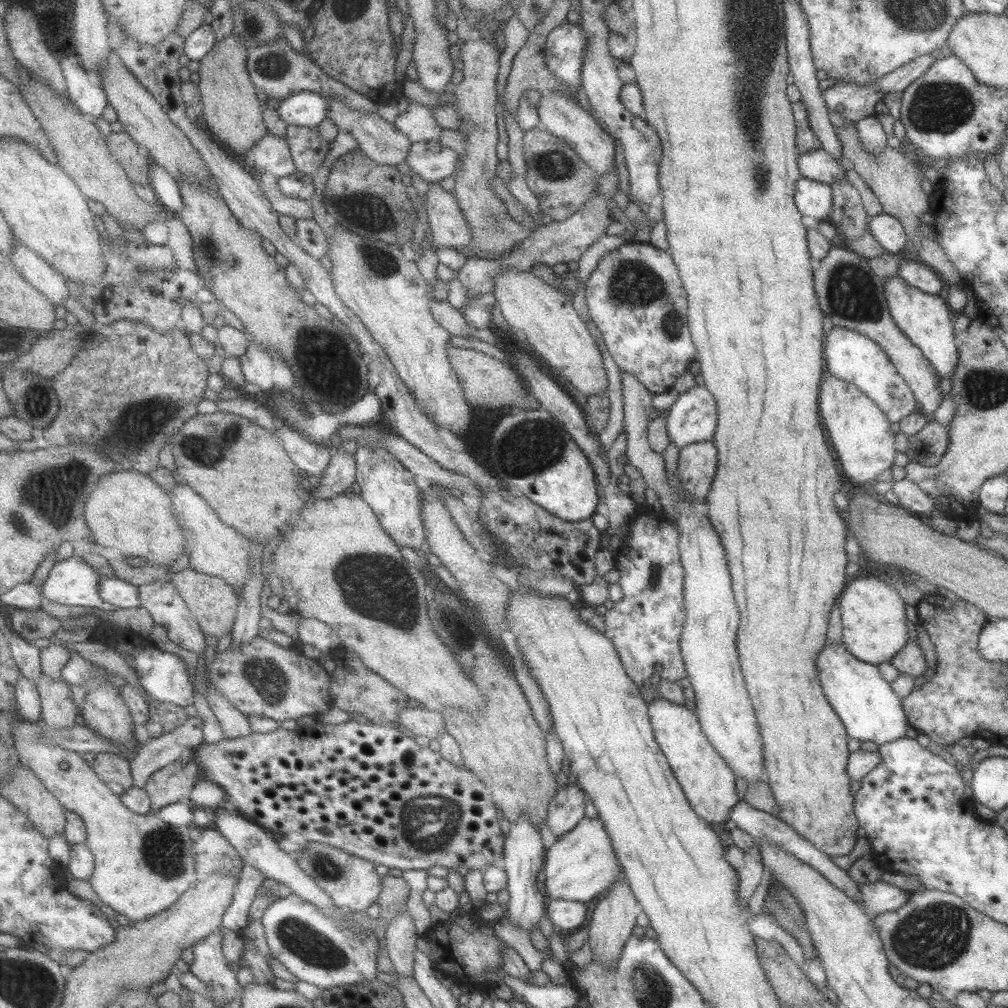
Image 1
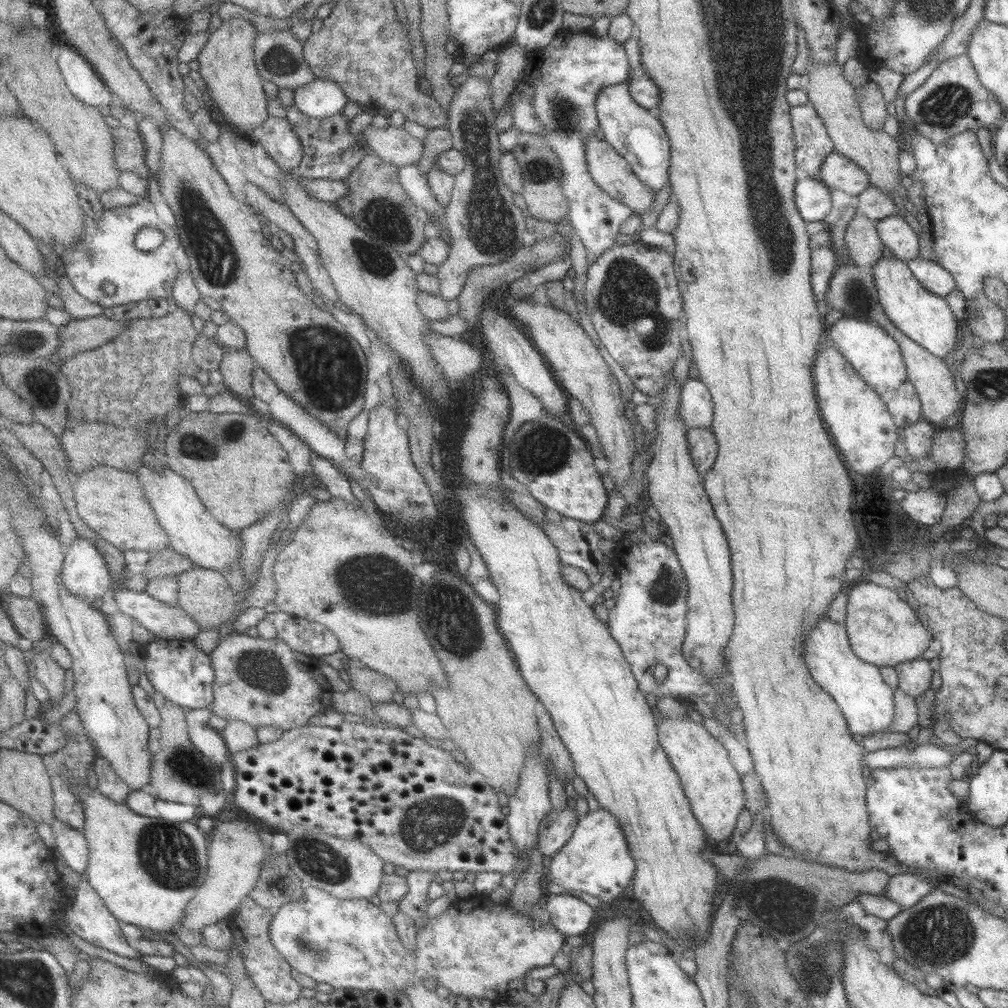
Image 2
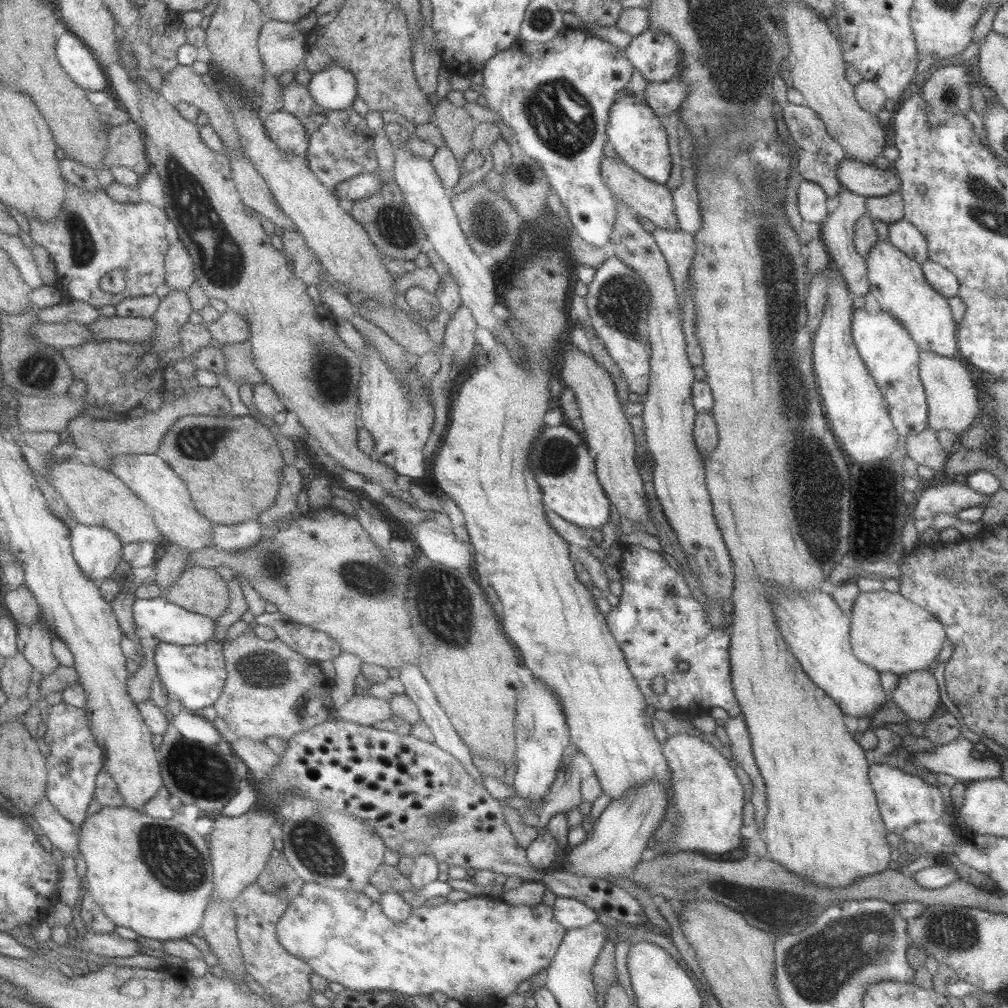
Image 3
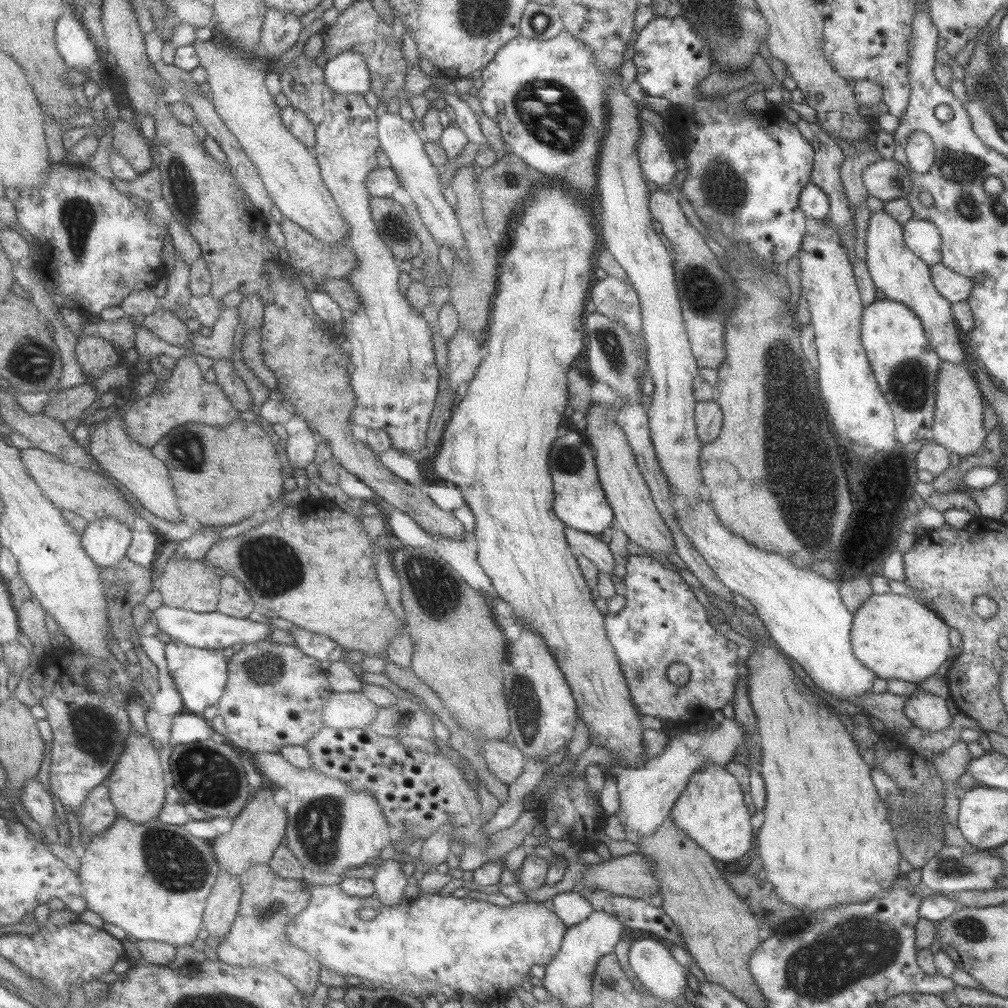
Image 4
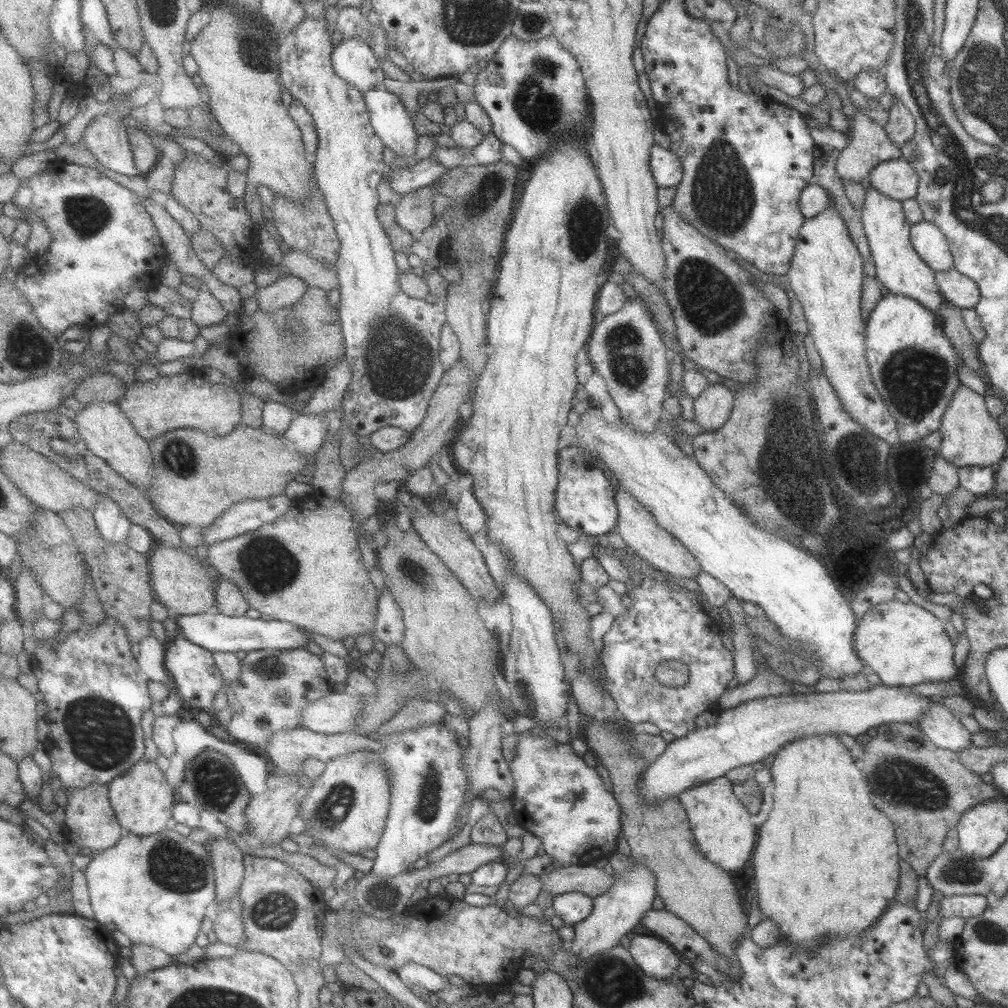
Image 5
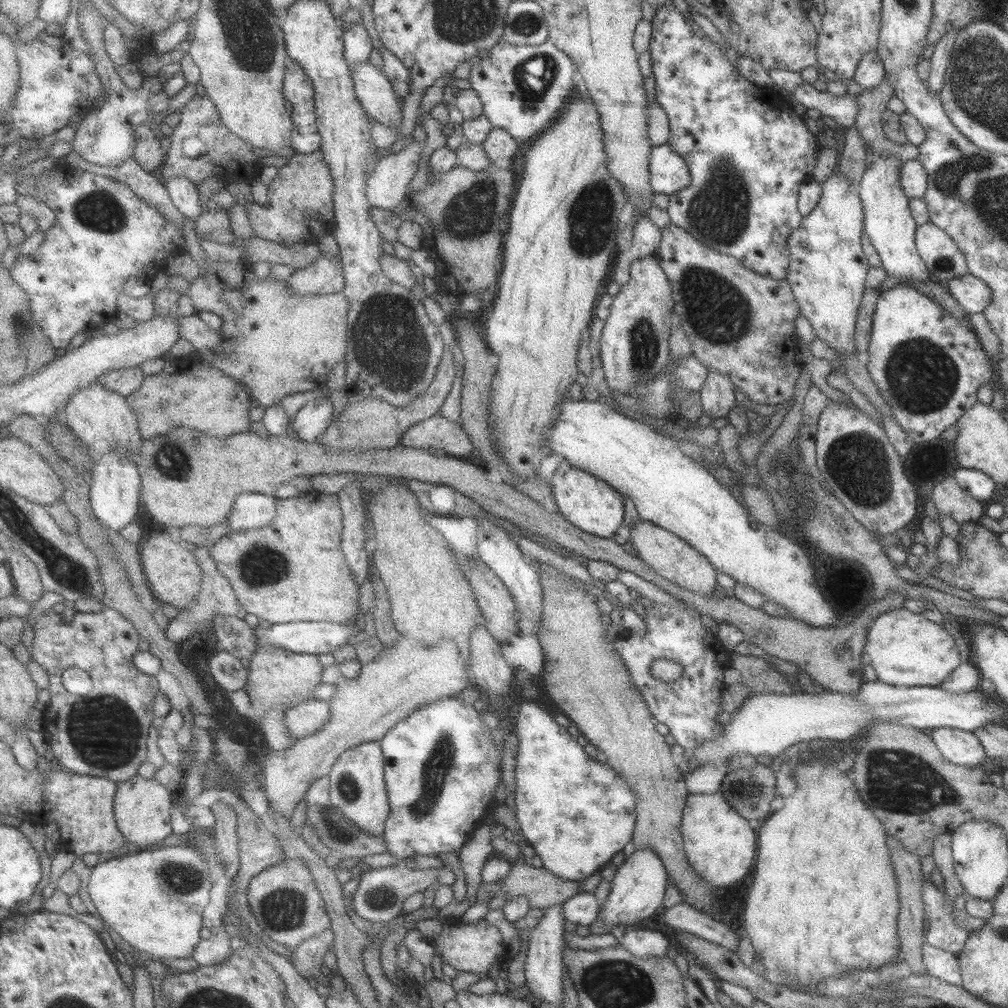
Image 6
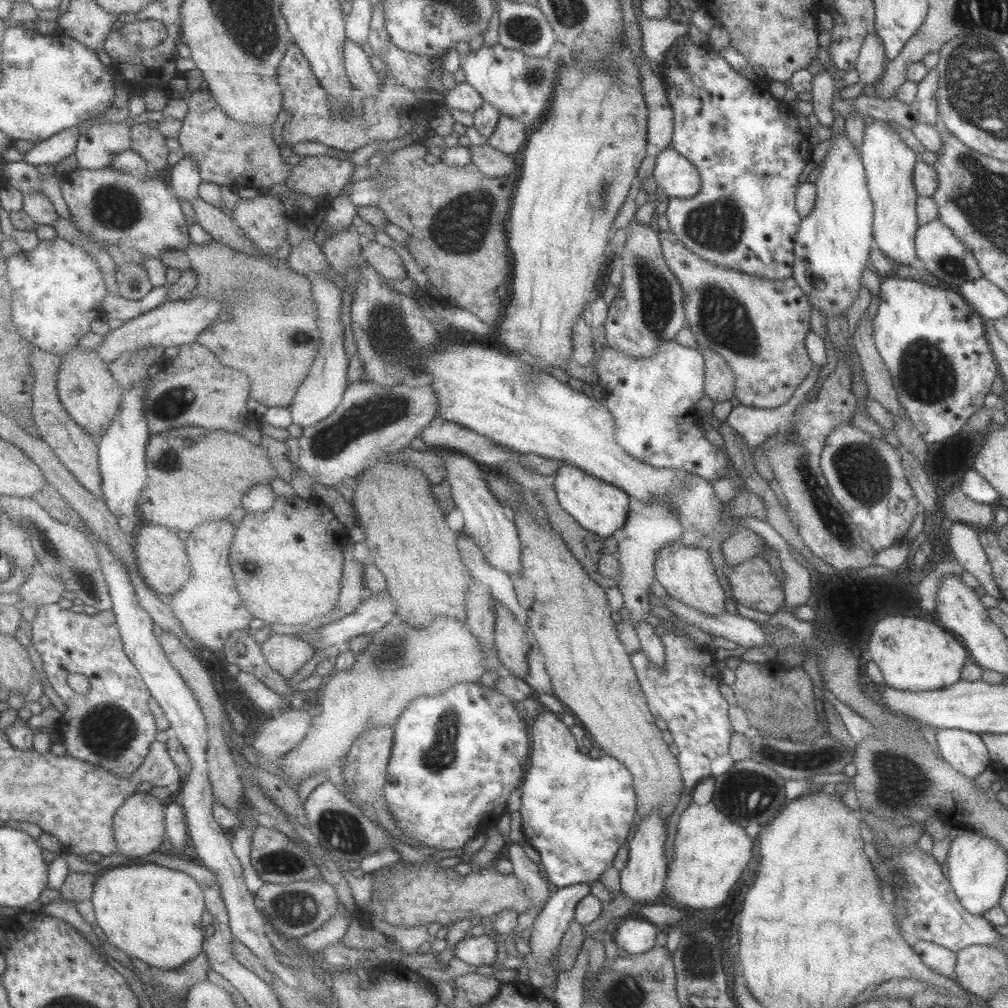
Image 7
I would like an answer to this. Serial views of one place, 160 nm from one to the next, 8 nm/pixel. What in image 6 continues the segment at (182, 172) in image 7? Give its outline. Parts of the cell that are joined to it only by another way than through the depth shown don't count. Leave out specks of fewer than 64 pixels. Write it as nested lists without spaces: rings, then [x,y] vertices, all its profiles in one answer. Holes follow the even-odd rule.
[[[175,177],[166,182],[166,186],[175,206],[189,221],[196,222],[205,213],[199,199],[199,184],[187,178]]]

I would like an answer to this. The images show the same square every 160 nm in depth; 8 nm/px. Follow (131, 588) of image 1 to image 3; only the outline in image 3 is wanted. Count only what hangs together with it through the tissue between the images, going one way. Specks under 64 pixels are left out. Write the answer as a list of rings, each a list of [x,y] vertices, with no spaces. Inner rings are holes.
[[[167,597],[137,598],[133,610],[137,626],[148,630],[152,636],[165,643],[190,646],[207,644],[218,638],[217,621],[208,616],[191,612],[189,609],[170,601]]]

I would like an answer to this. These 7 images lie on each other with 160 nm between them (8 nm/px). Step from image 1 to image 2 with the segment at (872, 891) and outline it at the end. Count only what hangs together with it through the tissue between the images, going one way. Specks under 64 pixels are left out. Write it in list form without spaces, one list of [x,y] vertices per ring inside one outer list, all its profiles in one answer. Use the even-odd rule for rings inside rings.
[[[907,872],[890,875],[884,886],[884,896],[897,903],[901,909],[905,909],[917,904],[921,897],[925,896],[931,889],[933,889],[931,885],[923,879]]]

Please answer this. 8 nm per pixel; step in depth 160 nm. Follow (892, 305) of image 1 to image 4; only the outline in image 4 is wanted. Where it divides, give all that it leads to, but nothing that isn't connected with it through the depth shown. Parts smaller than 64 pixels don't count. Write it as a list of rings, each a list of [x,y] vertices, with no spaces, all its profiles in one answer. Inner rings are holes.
[[[883,210],[870,215],[866,232],[866,255],[864,262],[868,268],[875,289],[883,292],[884,298],[904,304],[919,319],[930,347],[942,360],[963,363],[965,348],[959,328],[954,322],[951,303],[941,297],[933,287],[929,267],[913,254],[903,242],[903,226],[889,217]]]

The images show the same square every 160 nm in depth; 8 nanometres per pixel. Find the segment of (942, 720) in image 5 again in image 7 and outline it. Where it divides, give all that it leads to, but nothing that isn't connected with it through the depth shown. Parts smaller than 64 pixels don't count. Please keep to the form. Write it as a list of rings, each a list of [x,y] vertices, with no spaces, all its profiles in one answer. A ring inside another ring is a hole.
[[[957,728],[934,730],[937,750],[955,772],[974,780],[991,765],[988,752],[981,737],[973,732]]]

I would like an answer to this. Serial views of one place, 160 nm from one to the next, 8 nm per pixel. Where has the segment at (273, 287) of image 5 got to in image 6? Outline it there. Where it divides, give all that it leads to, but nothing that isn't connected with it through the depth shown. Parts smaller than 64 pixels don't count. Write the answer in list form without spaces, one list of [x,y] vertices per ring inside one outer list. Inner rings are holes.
[[[322,254],[307,268],[297,269],[286,280],[295,295],[327,295],[345,290],[342,259]]]

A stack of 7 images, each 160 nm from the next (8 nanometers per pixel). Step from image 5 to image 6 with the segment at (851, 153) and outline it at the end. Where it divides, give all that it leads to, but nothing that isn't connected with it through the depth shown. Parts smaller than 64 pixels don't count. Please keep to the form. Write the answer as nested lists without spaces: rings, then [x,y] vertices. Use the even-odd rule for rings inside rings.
[[[886,78],[879,86],[857,94],[854,97],[857,103],[857,112],[852,127],[857,129],[863,145],[869,148],[871,151],[869,154],[873,158],[887,155],[887,157],[895,157],[899,161],[917,160],[917,156],[919,156],[917,145],[891,142],[881,130],[880,116],[886,110],[887,101],[893,95],[893,89]]]

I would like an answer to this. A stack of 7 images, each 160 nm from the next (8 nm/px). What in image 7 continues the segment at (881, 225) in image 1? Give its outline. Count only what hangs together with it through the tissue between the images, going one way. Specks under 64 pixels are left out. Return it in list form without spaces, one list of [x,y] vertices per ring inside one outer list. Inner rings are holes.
[[[938,219],[918,226],[914,234],[914,247],[917,263],[946,286],[957,288],[969,280],[977,280],[983,276],[973,255]]]

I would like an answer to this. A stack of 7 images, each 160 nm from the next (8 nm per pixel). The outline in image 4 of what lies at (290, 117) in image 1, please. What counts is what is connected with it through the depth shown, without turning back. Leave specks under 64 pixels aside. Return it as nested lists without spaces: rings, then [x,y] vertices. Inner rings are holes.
[[[345,51],[324,67],[325,80],[340,94],[367,94],[372,90],[371,71],[362,54]]]

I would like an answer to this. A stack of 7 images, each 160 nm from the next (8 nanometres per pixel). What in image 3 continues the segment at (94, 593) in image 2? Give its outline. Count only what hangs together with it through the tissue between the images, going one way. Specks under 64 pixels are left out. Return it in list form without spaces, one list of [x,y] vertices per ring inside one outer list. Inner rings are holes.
[[[78,523],[72,528],[72,547],[81,570],[95,583],[114,577],[124,559],[122,540],[104,526]]]

